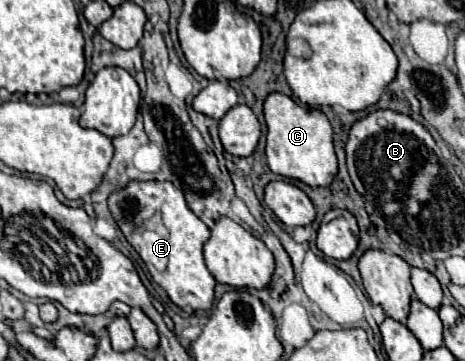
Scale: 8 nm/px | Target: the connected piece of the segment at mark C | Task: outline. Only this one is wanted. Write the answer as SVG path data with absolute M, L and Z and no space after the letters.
M269 94L265 100L267 122L267 164L271 172L295 178L311 188L329 186L337 174L333 130L327 116L317 108L301 108L285 94Z

